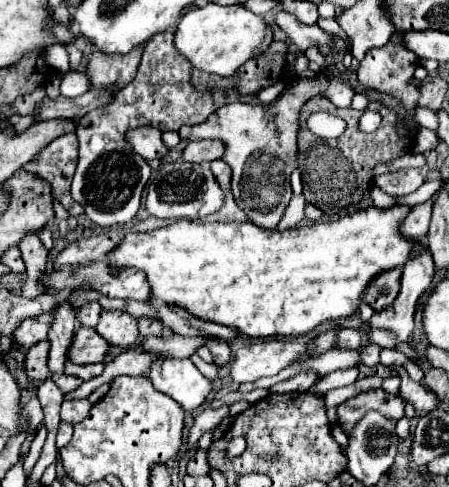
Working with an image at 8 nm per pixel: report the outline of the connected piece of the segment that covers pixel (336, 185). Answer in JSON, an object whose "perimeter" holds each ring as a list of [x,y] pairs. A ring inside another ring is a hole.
{"perimeter":[[[323,96],[313,97],[301,109],[298,131],[298,169],[302,173],[304,197],[306,197],[308,203],[322,209],[330,219],[338,217],[352,203],[358,203],[362,199],[362,195],[372,185],[370,171],[376,163],[396,159],[396,157],[404,155],[406,151],[410,151],[410,145],[412,145],[410,137],[402,139],[394,131],[394,125],[398,121],[404,121],[404,119],[400,115],[396,115],[394,111],[382,107],[382,105],[380,105],[380,115],[382,115],[380,127],[374,133],[362,133],[360,125],[358,125],[358,121],[362,117],[362,111],[352,108],[337,108]],[[320,111],[342,117],[348,123],[348,127],[338,139],[324,141],[308,129],[306,123],[308,116]]]}

